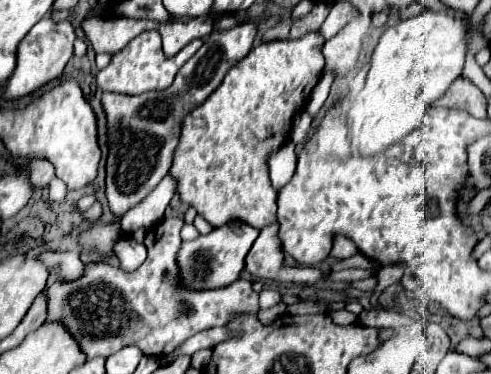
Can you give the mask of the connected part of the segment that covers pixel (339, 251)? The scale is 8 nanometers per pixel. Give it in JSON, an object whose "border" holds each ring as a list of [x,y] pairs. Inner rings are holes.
{"border":[[[338,235],[338,237],[334,239],[334,249],[332,249],[332,255],[334,255],[334,257],[346,259],[346,257],[354,255],[356,251],[358,251],[358,247],[356,247],[356,243],[354,243],[352,239],[342,237],[342,235]]]}

